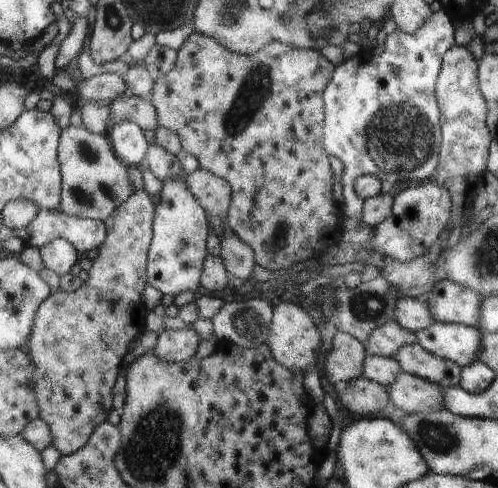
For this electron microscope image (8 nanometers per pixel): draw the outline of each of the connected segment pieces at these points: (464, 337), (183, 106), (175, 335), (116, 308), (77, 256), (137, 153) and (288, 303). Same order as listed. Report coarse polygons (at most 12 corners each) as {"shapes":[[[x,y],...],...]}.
{"shapes":[[[434,322],[414,334],[421,348],[460,370],[480,356],[474,327]],[[195,31],[153,102],[278,274],[343,234],[338,62]],[[195,328],[164,330],[153,353],[165,362],[196,357]],[[158,198],[105,221],[88,282],[53,292],[28,350],[62,456],[114,409],[145,332]],[[58,238],[40,250],[45,266],[60,277],[83,256]],[[130,120],[109,134],[117,156],[139,167],[151,145],[146,132]],[[297,301],[274,303],[266,342],[282,367],[304,372],[320,334]]]}

